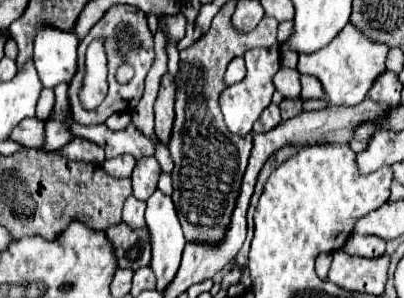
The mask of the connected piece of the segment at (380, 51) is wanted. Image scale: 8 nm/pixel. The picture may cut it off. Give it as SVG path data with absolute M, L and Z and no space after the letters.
M348 23L326 47L322 47L316 53L310 53L310 57L300 57L298 71L314 75L322 81L330 105L350 107L366 99L374 79L378 79L386 71L386 57L388 45L372 43L354 25Z

